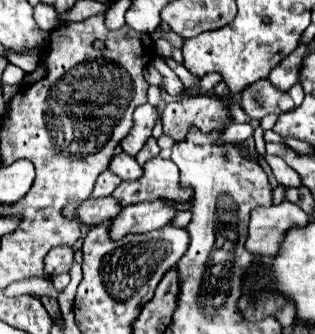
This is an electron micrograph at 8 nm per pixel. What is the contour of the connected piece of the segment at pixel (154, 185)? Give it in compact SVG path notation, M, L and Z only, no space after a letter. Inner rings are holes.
M160 156L146 162L142 178L118 184L112 196L120 202L120 206L150 202L156 198L170 198L176 202L190 200L190 192L178 186L176 164L172 160L162 160Z

